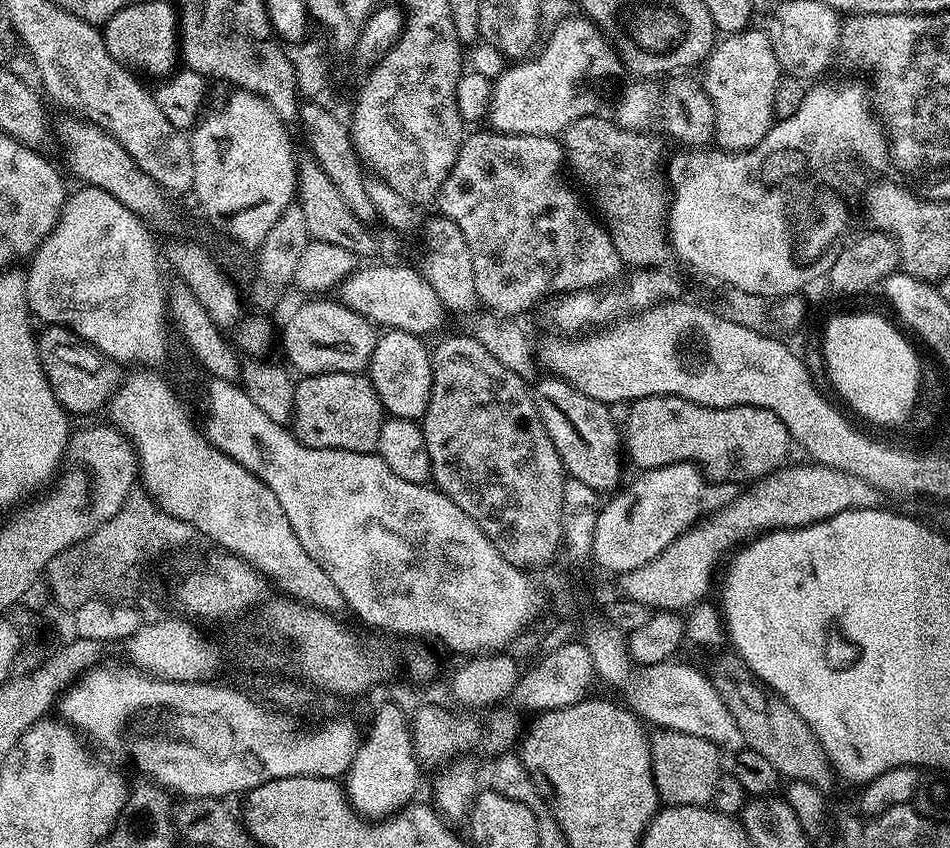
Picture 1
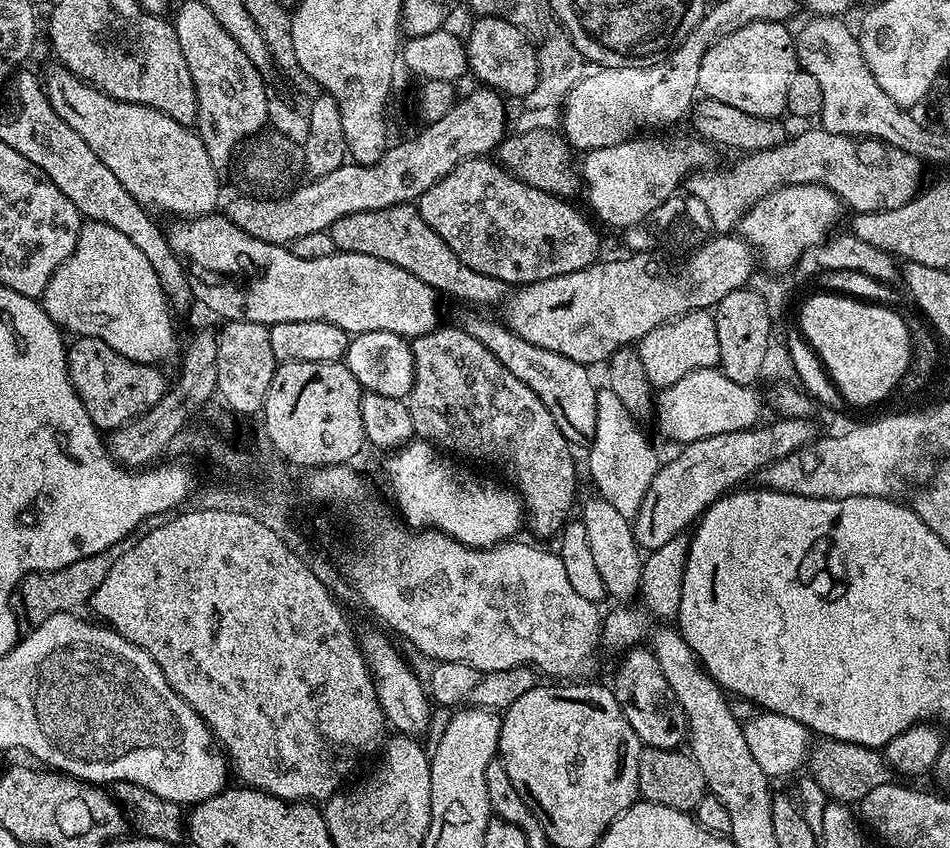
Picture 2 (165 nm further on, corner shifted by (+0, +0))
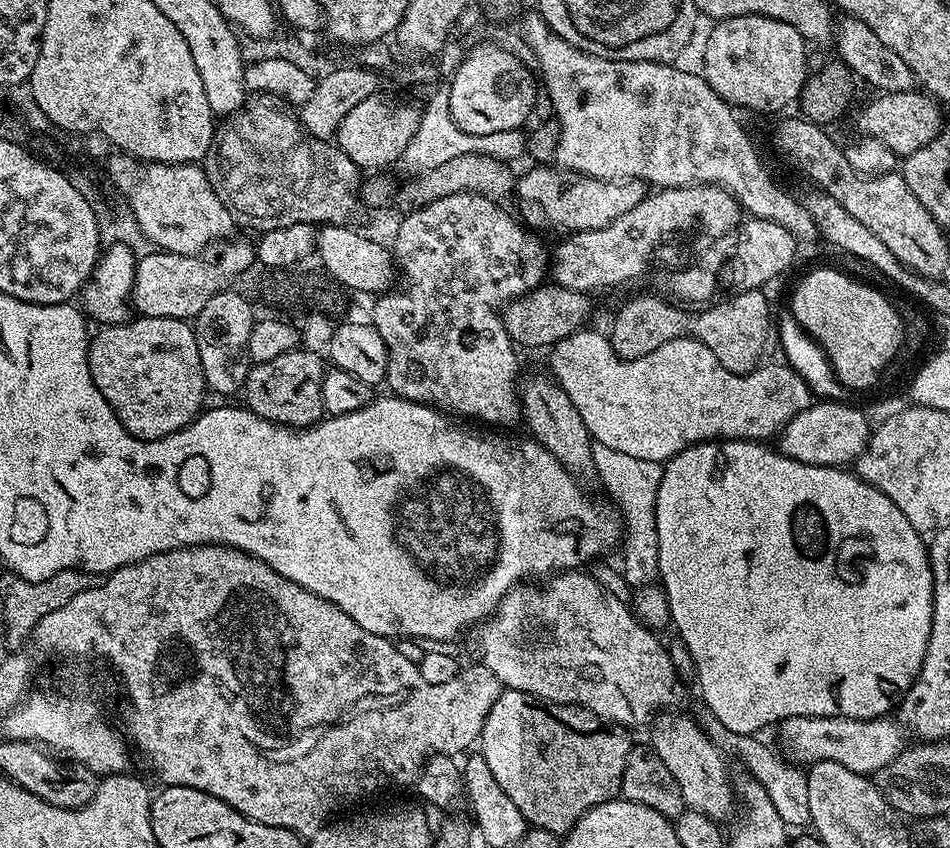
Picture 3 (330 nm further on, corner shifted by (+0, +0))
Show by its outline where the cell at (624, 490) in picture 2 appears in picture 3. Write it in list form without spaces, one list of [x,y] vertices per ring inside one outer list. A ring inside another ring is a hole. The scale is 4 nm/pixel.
[[[594,442],[592,446],[596,476],[616,502],[620,512],[623,540],[622,576],[631,589],[649,587],[659,577],[658,530],[656,504],[658,486],[661,485],[663,465],[649,459],[630,458],[620,451]]]

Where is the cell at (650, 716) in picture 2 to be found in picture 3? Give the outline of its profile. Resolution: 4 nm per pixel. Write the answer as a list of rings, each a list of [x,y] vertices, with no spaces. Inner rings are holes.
[[[660,714],[651,721],[652,740],[650,747],[662,758],[666,770],[674,774],[678,790],[682,790],[685,808],[693,808],[710,819],[724,822],[732,812],[734,804],[734,780],[728,777],[728,764],[724,752],[714,746],[709,738],[695,724],[691,715],[668,716]]]

